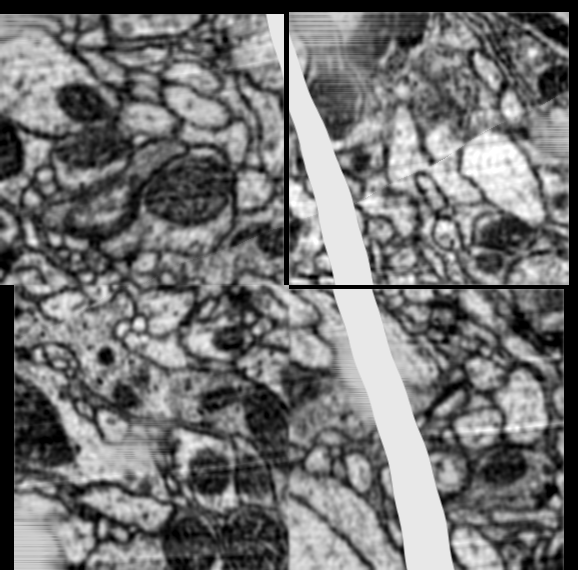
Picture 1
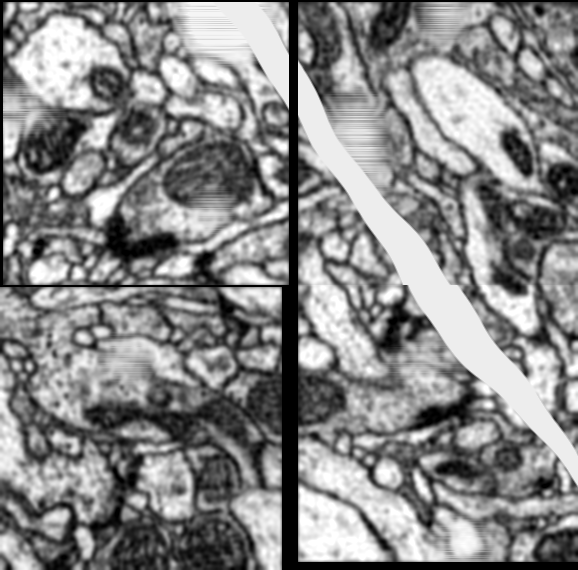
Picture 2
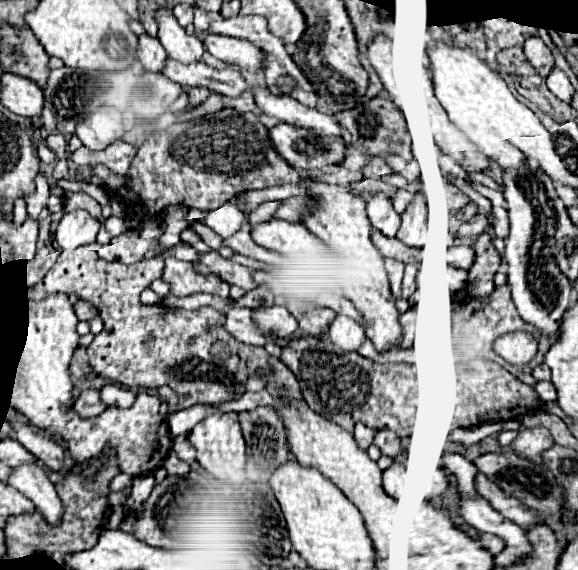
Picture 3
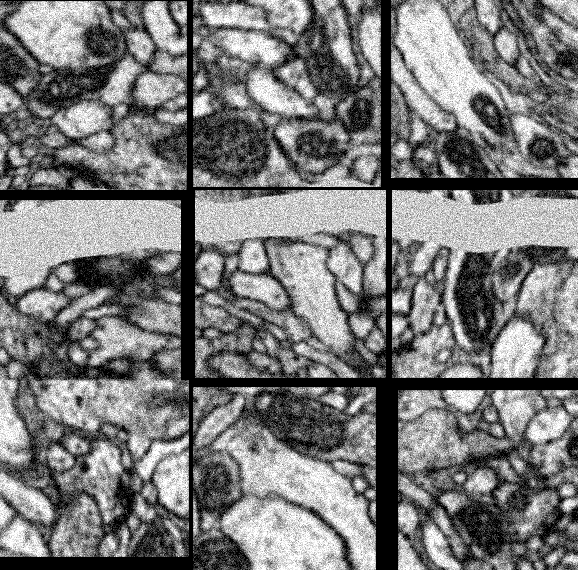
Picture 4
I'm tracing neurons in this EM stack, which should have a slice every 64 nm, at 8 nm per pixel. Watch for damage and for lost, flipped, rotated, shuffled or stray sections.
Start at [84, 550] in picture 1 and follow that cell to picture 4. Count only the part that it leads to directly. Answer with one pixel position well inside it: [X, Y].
[21, 538]

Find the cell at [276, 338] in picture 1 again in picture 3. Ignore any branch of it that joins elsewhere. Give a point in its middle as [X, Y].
[312, 320]

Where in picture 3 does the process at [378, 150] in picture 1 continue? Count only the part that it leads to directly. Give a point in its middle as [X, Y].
[381, 128]

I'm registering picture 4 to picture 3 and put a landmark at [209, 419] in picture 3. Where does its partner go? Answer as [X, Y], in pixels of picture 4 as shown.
[169, 456]

